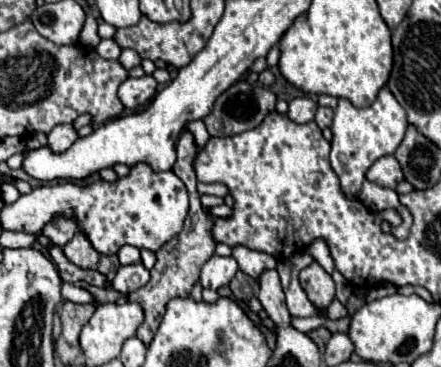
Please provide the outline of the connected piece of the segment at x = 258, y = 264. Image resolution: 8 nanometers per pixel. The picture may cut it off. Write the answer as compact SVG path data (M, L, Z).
M244 246L234 248L232 256L238 262L238 268L244 274L252 276L254 280L258 280L258 276L262 276L262 272L266 272L270 268L276 268L276 264L278 264L270 254L256 252L256 250L250 250L250 248L244 248Z

